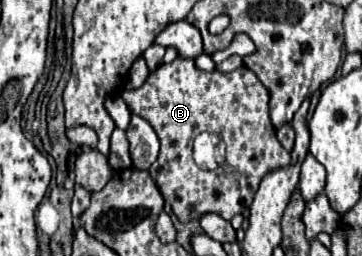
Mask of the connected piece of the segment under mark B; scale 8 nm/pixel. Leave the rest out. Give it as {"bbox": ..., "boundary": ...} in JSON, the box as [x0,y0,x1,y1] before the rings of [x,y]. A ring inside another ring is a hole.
{"bbox":[123,57,291,223],"boundary":[[[177,57],[173,63],[161,65],[155,71],[151,71],[143,87],[125,91],[123,97],[133,113],[137,113],[139,117],[151,123],[151,127],[155,129],[161,141],[159,157],[149,167],[149,173],[155,179],[157,187],[161,189],[165,203],[171,205],[173,215],[181,223],[187,223],[193,219],[199,221],[205,213],[217,213],[225,221],[231,221],[233,215],[243,213],[251,205],[253,195],[259,187],[259,179],[263,179],[273,169],[283,169],[291,161],[289,151],[285,151],[281,143],[277,141],[275,127],[269,119],[269,91],[263,87],[263,83],[257,79],[257,75],[251,69],[239,67],[231,73],[221,73],[221,71],[207,73],[207,71],[197,69],[193,59]],[[203,131],[217,133],[219,137],[223,137],[227,145],[225,163],[217,171],[203,171],[193,161],[193,155],[191,155],[193,141]]]}

